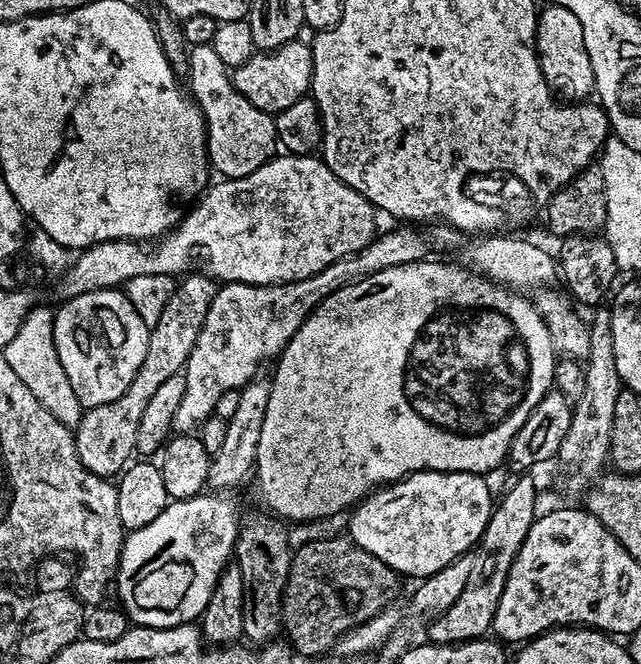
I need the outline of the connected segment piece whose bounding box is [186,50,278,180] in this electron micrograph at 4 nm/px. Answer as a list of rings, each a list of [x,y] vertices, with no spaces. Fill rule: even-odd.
[[[196,50],[189,55],[188,58],[188,71],[186,73],[186,79],[188,79],[188,84],[192,87],[192,92],[190,91],[191,99],[200,108],[200,113],[204,115],[204,123],[208,129],[208,139],[206,141],[206,151],[208,154],[208,163],[210,165],[211,171],[213,173],[217,172],[217,177],[226,180],[237,180],[242,178],[246,174],[250,174],[254,170],[258,170],[267,160],[271,160],[273,156],[277,155],[278,152],[278,141],[276,138],[276,121],[271,115],[262,110],[258,110],[258,106],[254,106],[254,102],[250,102],[250,98],[246,98],[237,88],[232,85],[232,78],[230,75],[229,68],[222,62],[222,58],[218,58],[218,54],[214,54],[211,50]]]

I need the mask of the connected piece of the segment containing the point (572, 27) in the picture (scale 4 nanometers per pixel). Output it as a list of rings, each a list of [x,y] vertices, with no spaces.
[[[548,2],[545,8],[543,5],[539,9],[536,18],[536,56],[540,60],[544,80],[553,93],[568,102],[584,102],[593,95],[596,75],[594,66],[590,66],[590,54],[586,54],[586,38],[582,38],[578,18],[574,18],[566,6]]]

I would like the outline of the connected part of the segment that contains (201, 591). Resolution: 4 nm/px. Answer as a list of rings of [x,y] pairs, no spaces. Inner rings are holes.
[[[201,494],[194,498],[186,498],[185,500],[173,500],[166,506],[166,510],[162,510],[162,514],[158,514],[158,518],[154,518],[154,522],[150,522],[150,526],[131,529],[125,535],[122,554],[120,555],[120,565],[116,567],[114,592],[120,595],[120,600],[118,600],[119,607],[124,609],[129,621],[133,625],[141,628],[173,628],[179,624],[190,624],[199,621],[203,617],[204,607],[206,606],[206,602],[210,602],[210,594],[218,582],[220,571],[233,559],[236,546],[236,534],[240,531],[240,525],[242,523],[241,513],[236,513],[236,504],[228,496],[231,495]]]

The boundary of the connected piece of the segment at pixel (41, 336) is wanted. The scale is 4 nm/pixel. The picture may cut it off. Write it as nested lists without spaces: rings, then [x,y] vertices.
[[[33,307],[22,326],[18,326],[14,338],[10,338],[10,342],[2,349],[2,354],[6,362],[10,362],[14,374],[18,374],[22,382],[26,382],[30,394],[34,394],[34,398],[38,398],[38,402],[42,402],[42,406],[46,406],[46,410],[54,414],[54,418],[58,418],[63,424],[75,426],[80,422],[82,405],[70,386],[70,378],[66,378],[66,370],[62,370],[62,362],[58,362],[56,343],[52,341],[53,315],[51,307]]]

